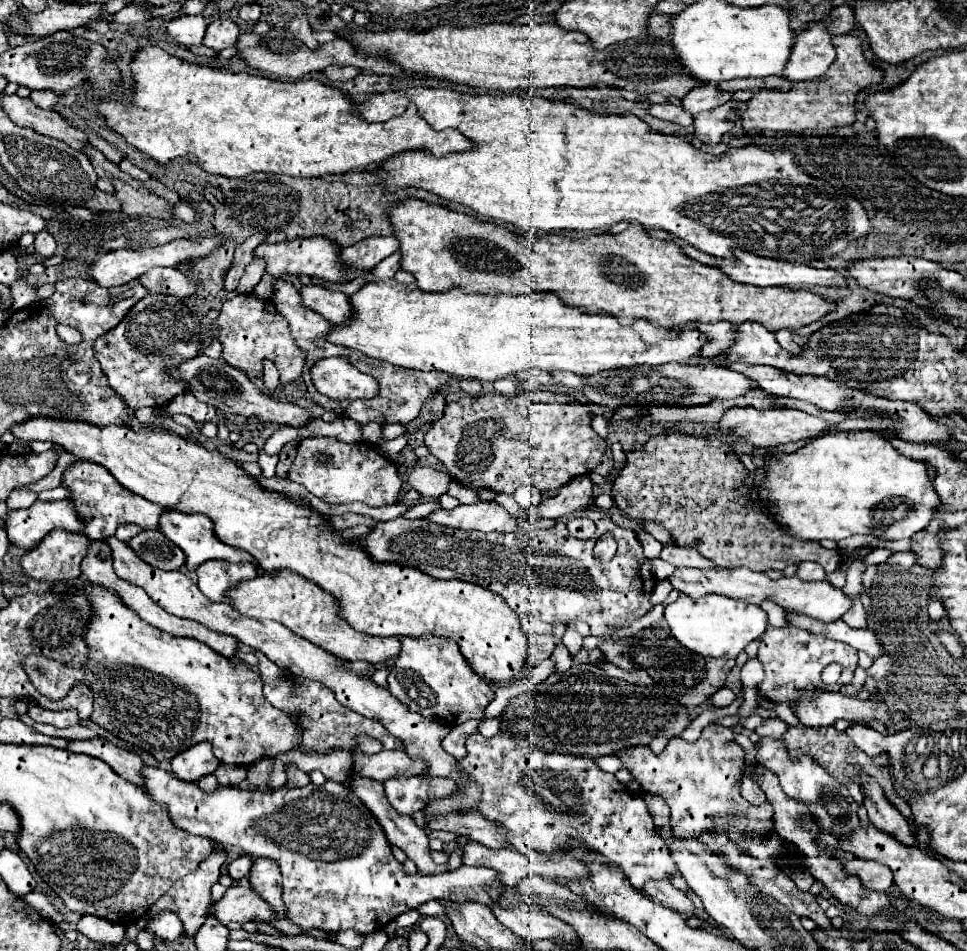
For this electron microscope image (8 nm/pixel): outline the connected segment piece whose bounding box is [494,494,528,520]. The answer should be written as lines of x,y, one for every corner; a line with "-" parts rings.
499,494
494,501
513,516
528,519
528,510
521,509
513,495

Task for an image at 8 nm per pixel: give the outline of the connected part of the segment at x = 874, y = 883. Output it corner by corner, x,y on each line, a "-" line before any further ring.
853,858
843,862
843,870
845,874
857,876
867,890
873,888
877,892
887,892
893,886
891,870
887,870
887,866
877,862
863,862
859,858

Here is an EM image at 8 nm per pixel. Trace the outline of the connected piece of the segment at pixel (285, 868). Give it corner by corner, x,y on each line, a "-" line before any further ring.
145,766
141,770
141,776
145,780
145,792
159,804
159,806
165,806
169,816
171,816
171,822
175,824
175,828
179,830
185,830
189,834
199,834
199,836
207,836
215,842
221,842
221,844
229,844
229,846
239,846
243,848
249,856
253,858
259,858
259,856
265,856
265,858
273,858
279,862
281,866
281,874
283,874
283,900
287,904
287,910
289,910
289,920
297,926
301,926
303,930
309,930
309,928
319,928
319,930
331,930
331,932
337,932
337,930
355,930
359,934
371,934
381,928
385,928
391,920
395,920
399,914
407,912
407,910
415,910
417,906
425,904
427,900
443,900
443,898
449,898
449,900
455,900
455,902
463,902
467,898
473,898
475,902
483,902
485,906
491,904
491,898
487,896
485,892
485,886
493,886
493,882
497,880
497,874
495,870
491,868
475,868
475,866
461,866
453,872
443,872
443,874
431,874
431,876
425,876
425,874
405,874
403,872
403,866
399,862
395,862
393,854
391,854
391,846
387,844
387,838
383,834
383,830
377,826
373,814
363,806
363,802
359,802
359,798
355,794
351,794
351,790
339,782
331,782
331,780
325,780
323,786
315,786
315,784
309,784
309,786
303,786
303,788
291,788
287,790
285,786
279,788
279,790
271,790
271,792
257,792
257,790
241,790
241,788
217,788
213,794
209,792
203,792
197,784
187,784
187,782
179,782
173,774
161,770
161,768
151,768
151,766

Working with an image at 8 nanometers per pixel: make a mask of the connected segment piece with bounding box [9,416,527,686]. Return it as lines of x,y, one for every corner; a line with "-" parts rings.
29,418
27,422
15,424
9,428
17,440
33,442
33,440
49,440
61,446
65,452
77,456
79,460
91,460
95,464
105,466
127,490
139,494
141,498
183,512
201,512
213,522
215,536
239,550
249,552
263,570
279,570
289,568
307,580
315,582
319,588
329,592
339,602
339,616
349,622
355,630
373,634
373,636
419,636
419,634
435,634
451,638
459,644
461,654
467,658
471,668
483,676
491,686
503,686
509,680
521,680
523,662
527,656
527,638
521,630
519,616
511,612
499,594
491,590
463,582
463,580
437,580
433,576
423,574
415,568
401,568
391,562
371,562
371,556
363,546
355,540
343,538
323,514
311,510
307,500
287,498
279,492
265,490
255,478
251,478
237,462
219,454
217,450
207,450
203,444
181,438
157,424
149,424
141,430
133,430
125,424
111,426
93,426
81,420
65,420
65,418

